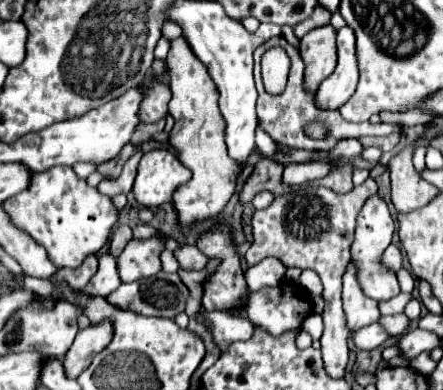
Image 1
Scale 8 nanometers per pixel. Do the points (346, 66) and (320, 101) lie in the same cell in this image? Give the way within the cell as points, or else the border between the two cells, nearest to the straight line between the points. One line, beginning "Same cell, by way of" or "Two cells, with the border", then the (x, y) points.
Same cell, by way of (333, 92)

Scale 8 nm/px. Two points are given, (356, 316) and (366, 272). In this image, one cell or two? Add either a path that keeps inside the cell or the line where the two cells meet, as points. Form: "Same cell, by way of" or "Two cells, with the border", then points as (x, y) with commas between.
Two cells, with the border (351, 262), (353, 262), (354, 266), (356, 267), (356, 278), (358, 279), (359, 285), (361, 286), (363, 293), (367, 297), (374, 299), (378, 304)

